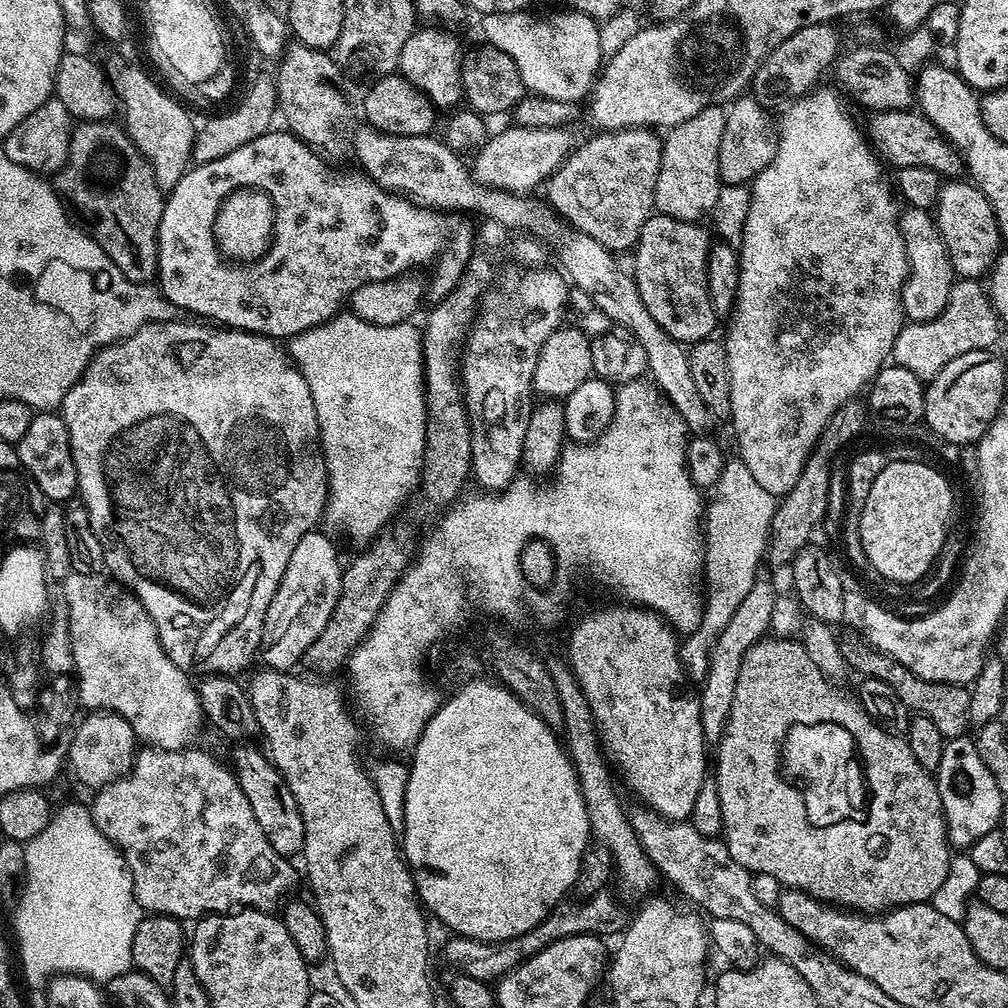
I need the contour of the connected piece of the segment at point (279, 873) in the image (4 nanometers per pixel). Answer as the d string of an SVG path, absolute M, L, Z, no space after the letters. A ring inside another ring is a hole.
M151 746L141 747L127 776L99 789L93 796L96 797L93 798L92 804L90 803L90 811L94 826L98 826L98 830L102 830L102 834L106 834L106 838L110 838L110 842L114 842L116 848L124 855L124 861L134 882L136 900L145 913L175 916L181 922L195 922L205 914L223 914L233 909L258 908L261 912L272 912L281 907L282 901L288 896L287 892L296 884L296 868L292 865L293 861L287 856L280 856L267 842L266 835L262 834L261 827L255 821L250 802L242 792L242 786L236 781L235 772L231 767L223 768L210 753L199 752L196 746L189 746L182 752L162 752Z

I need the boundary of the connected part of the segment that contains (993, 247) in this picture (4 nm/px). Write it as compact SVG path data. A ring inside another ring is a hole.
M949 179L941 187L934 215L936 225L946 242L946 250L950 254L953 273L960 278L987 277L1002 251L1002 241L994 210L990 202L986 202L982 190L967 179Z

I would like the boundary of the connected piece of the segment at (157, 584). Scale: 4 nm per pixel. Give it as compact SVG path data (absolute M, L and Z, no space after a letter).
M175 319L166 324L147 324L134 334L130 334L125 340L118 340L115 344L108 345L107 348L99 349L86 366L82 378L66 394L62 405L62 415L66 422L66 430L70 434L70 450L76 467L78 496L83 500L86 510L90 514L90 526L94 530L94 534L100 539L104 566L110 573L111 579L115 580L117 584L123 584L128 591L133 592L140 599L146 614L152 619L152 625L156 628L158 638L162 642L162 650L166 650L166 654L170 658L170 662L174 662L174 666L178 666L189 674L236 676L252 659L257 659L266 610L278 590L278 582L282 582L282 574L286 574L286 566L290 562L290 554L294 554L294 546L298 546L298 542L302 542L304 535L313 531L321 523L324 508L328 505L328 475L324 465L324 451L320 448L320 427L318 426L318 414L314 410L314 398L310 398L310 386L306 386L306 378L302 378L302 374L292 363L287 351L281 345L279 348L276 345L279 343L273 337L258 336L255 332L229 330L223 326L209 326L204 322L196 322L200 324L180 323L179 319Z

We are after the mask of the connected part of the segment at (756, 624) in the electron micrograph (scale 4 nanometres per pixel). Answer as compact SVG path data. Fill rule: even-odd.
M759 573L750 593L742 600L735 614L726 624L726 630L716 637L716 642L711 650L711 658L708 663L707 678L701 683L699 699L699 720L702 722L703 738L705 745L719 745L724 728L728 723L730 706L734 700L734 689L737 686L738 673L742 666L742 658L745 657L750 646L763 639L770 630L772 608L778 595L771 580Z

